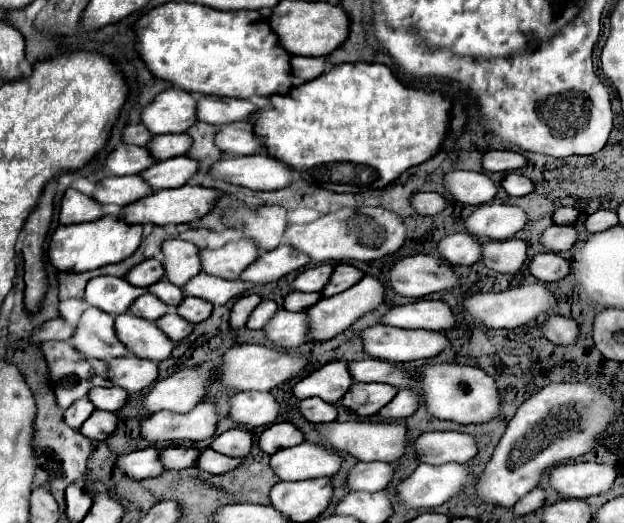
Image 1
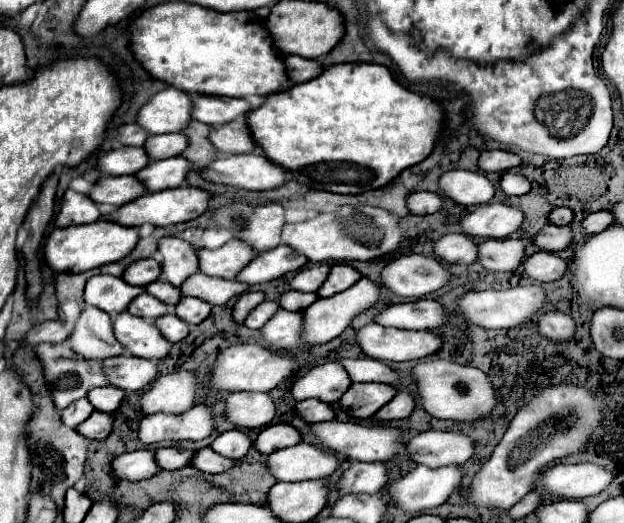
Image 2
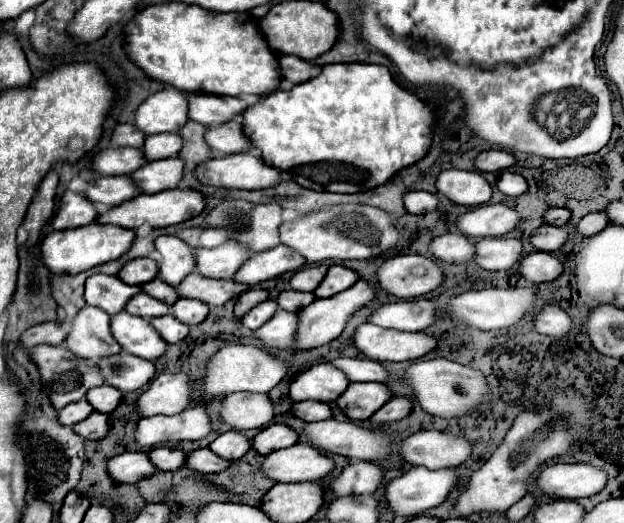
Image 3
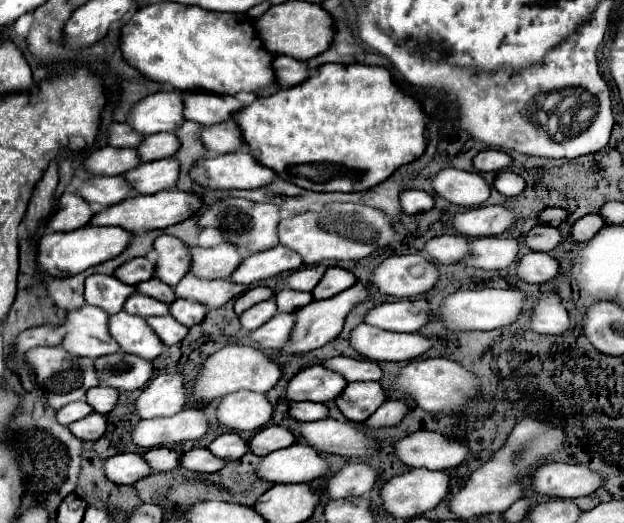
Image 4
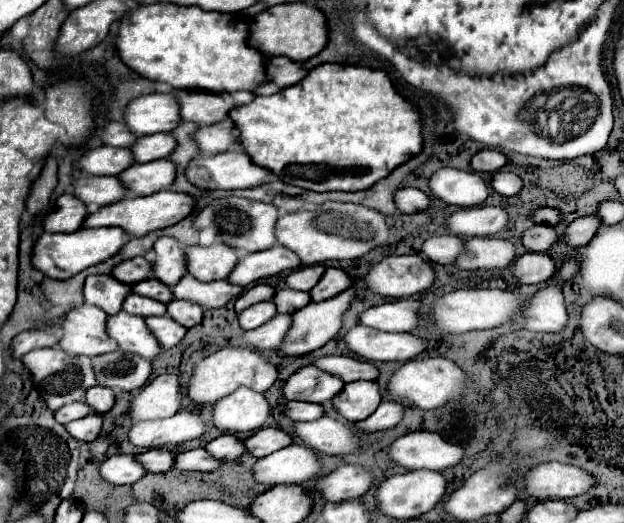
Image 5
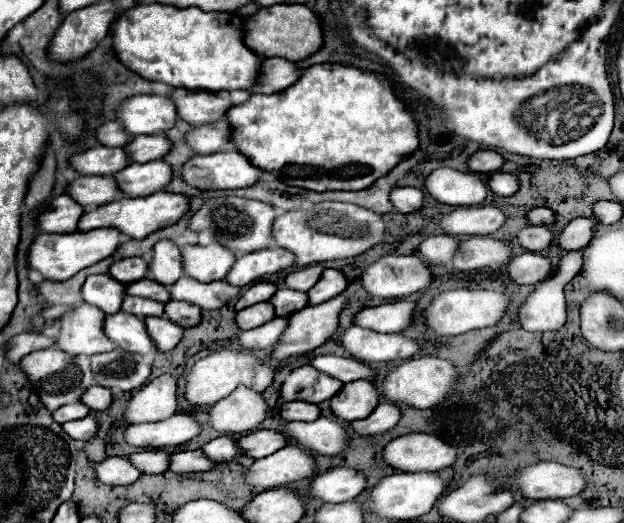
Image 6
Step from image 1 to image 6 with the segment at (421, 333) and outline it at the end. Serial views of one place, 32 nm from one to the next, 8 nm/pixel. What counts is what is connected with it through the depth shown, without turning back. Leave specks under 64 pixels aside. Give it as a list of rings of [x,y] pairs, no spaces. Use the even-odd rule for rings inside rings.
[[[360,326],[346,328],[340,336],[340,342],[352,358],[358,358],[366,364],[412,358],[420,350],[416,340],[410,340],[402,334],[380,334]]]

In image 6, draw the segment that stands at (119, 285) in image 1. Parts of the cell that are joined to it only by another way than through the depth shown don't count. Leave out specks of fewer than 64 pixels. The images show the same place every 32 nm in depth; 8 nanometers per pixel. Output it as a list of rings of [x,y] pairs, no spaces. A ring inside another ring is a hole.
[[[108,274],[88,276],[82,286],[82,298],[84,302],[104,310],[106,314],[116,314],[124,300],[124,284],[112,280],[112,276]]]

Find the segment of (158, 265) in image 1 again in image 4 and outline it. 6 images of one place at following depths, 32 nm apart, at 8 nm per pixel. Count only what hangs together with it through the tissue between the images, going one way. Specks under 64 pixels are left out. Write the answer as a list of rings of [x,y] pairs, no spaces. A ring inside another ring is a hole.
[[[136,258],[136,260],[128,260],[124,262],[120,268],[116,268],[116,278],[124,284],[136,286],[144,280],[150,280],[154,276],[154,262],[150,262],[148,258]],[[126,276],[136,276],[136,278],[126,278]]]

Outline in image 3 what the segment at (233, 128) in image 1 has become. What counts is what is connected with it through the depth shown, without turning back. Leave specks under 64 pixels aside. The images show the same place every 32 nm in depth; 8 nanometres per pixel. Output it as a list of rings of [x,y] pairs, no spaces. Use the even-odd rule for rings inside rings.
[[[234,116],[228,124],[212,126],[206,130],[204,140],[208,142],[210,150],[222,152],[222,154],[234,154],[250,148],[248,138],[242,132],[242,116]]]

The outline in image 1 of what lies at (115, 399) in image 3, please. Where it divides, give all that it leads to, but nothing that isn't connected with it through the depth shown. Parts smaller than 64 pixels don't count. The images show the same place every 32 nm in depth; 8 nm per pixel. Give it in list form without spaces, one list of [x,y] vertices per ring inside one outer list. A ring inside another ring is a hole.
[[[92,388],[92,392],[88,394],[88,398],[92,400],[92,404],[98,410],[108,410],[108,412],[116,412],[124,406],[128,392],[124,392],[122,388]]]

